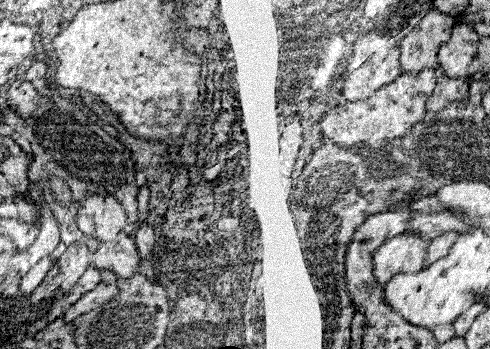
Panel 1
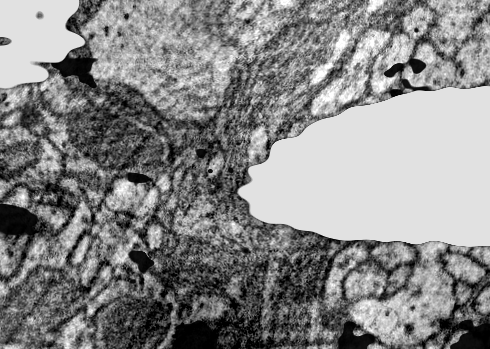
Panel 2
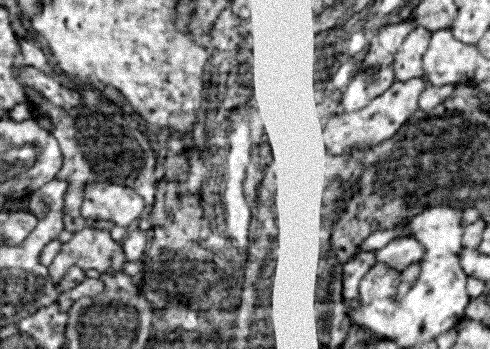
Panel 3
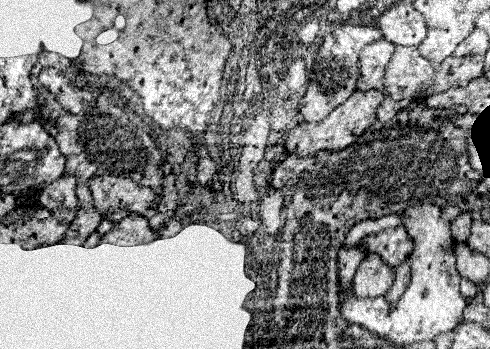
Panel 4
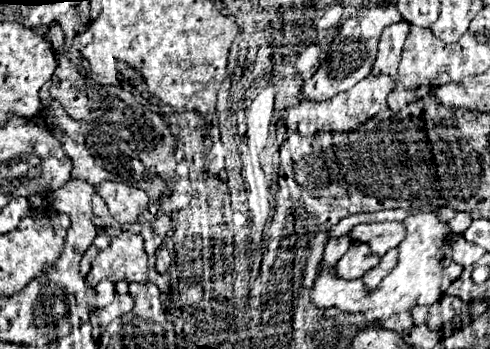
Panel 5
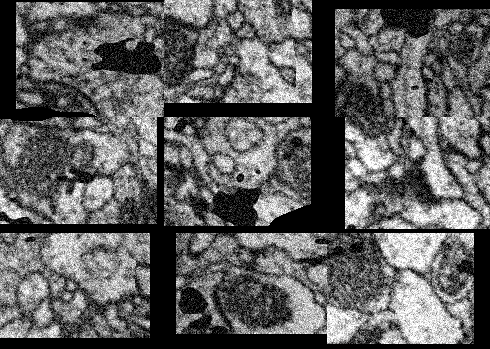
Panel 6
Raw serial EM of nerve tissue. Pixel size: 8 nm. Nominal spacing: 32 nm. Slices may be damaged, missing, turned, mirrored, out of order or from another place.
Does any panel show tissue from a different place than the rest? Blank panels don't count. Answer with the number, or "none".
6

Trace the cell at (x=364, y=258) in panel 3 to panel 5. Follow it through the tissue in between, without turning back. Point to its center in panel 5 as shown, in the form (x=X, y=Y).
(x=336, y=248)

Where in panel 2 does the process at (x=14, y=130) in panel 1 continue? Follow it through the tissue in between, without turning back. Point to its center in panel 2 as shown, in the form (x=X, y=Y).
(x=101, y=141)

